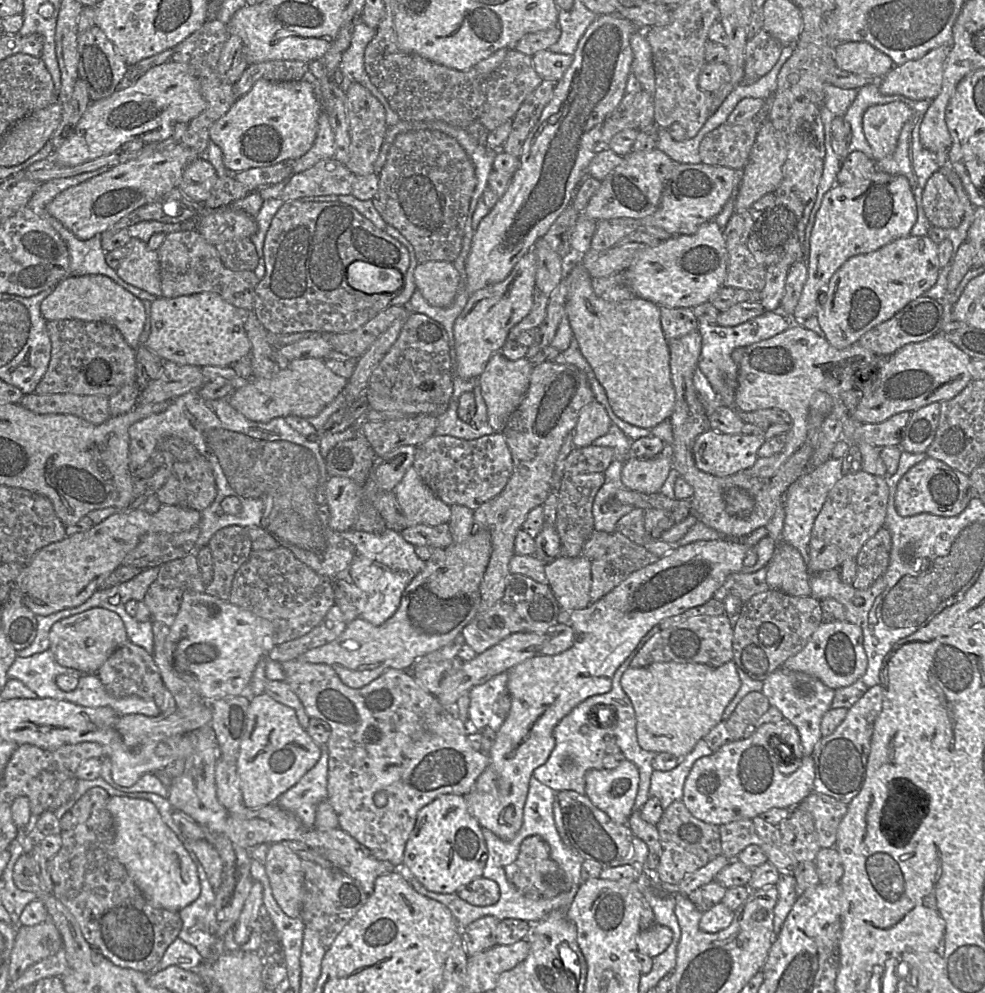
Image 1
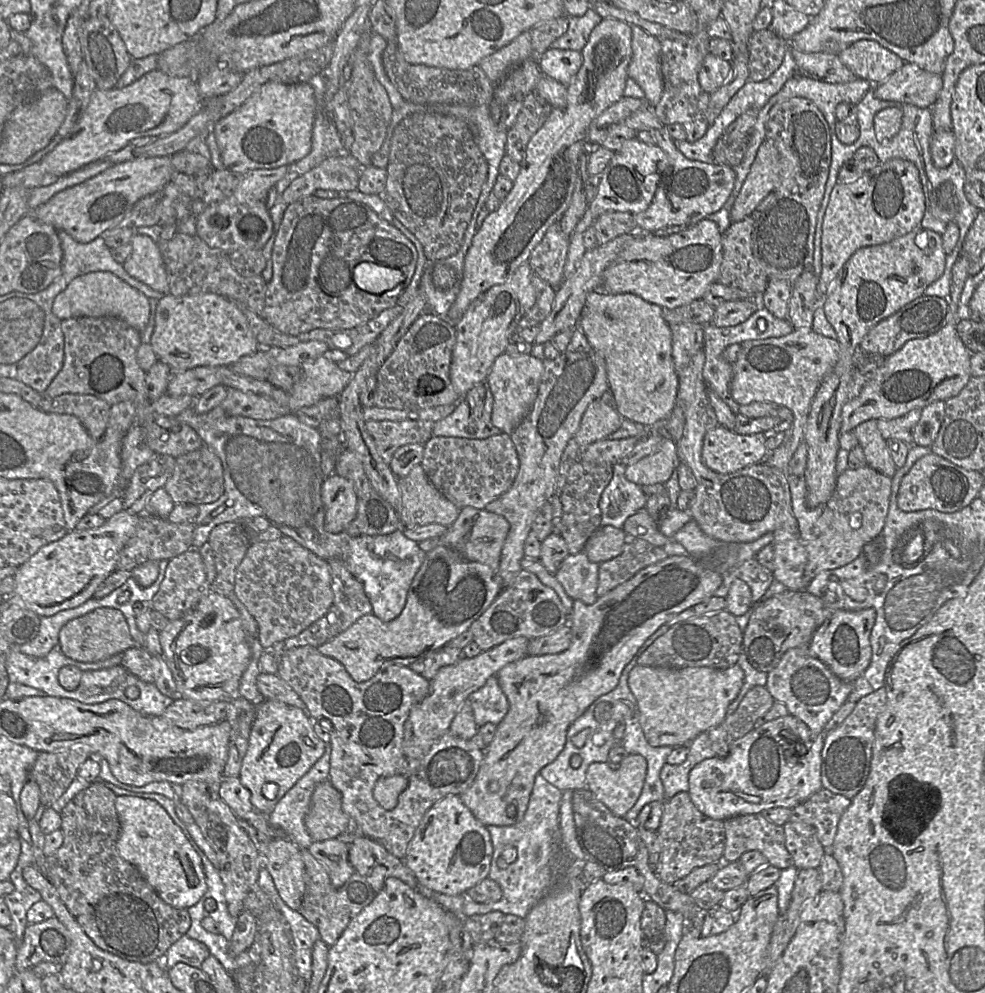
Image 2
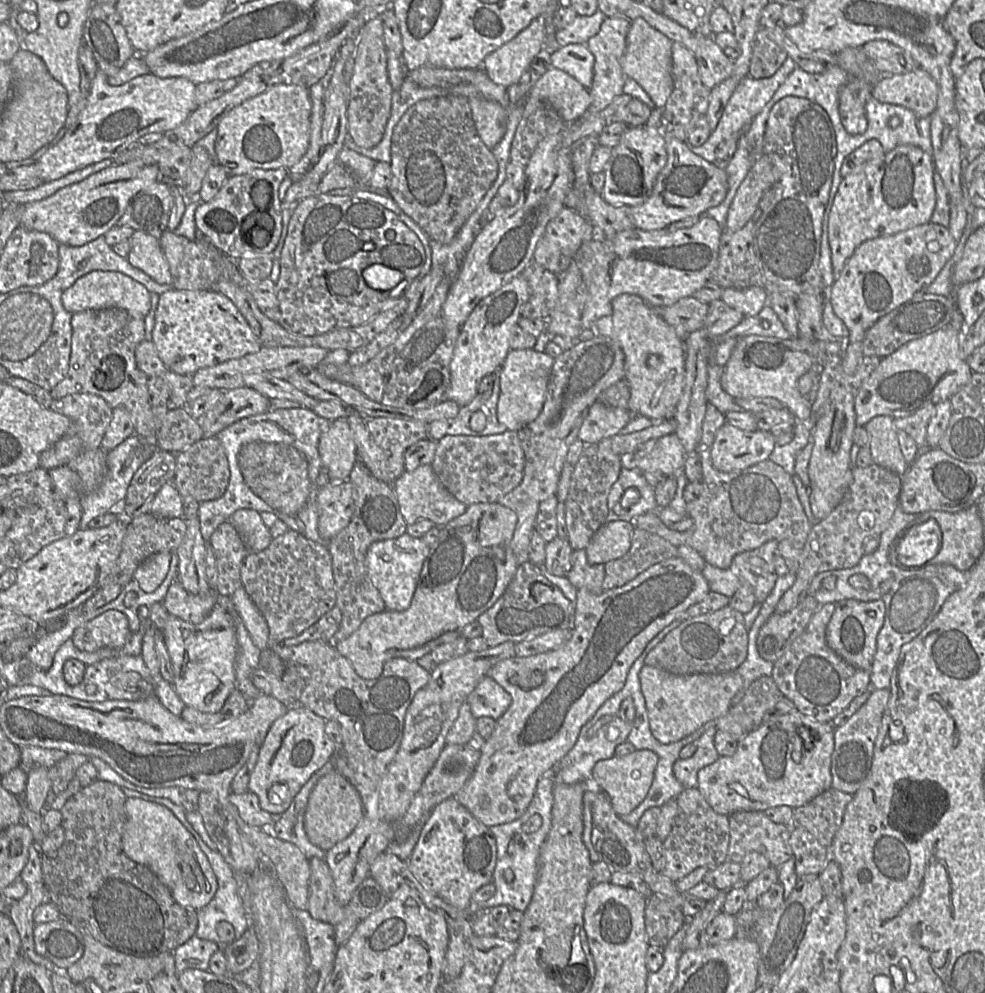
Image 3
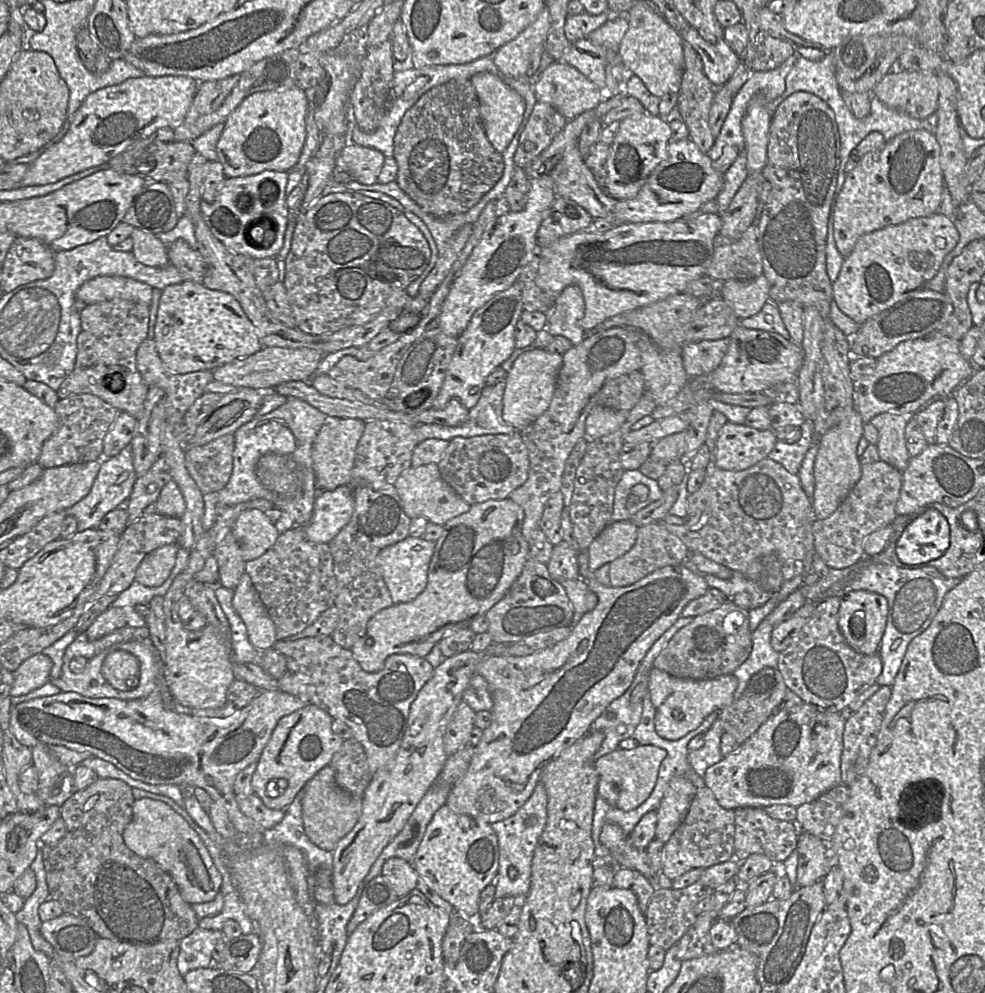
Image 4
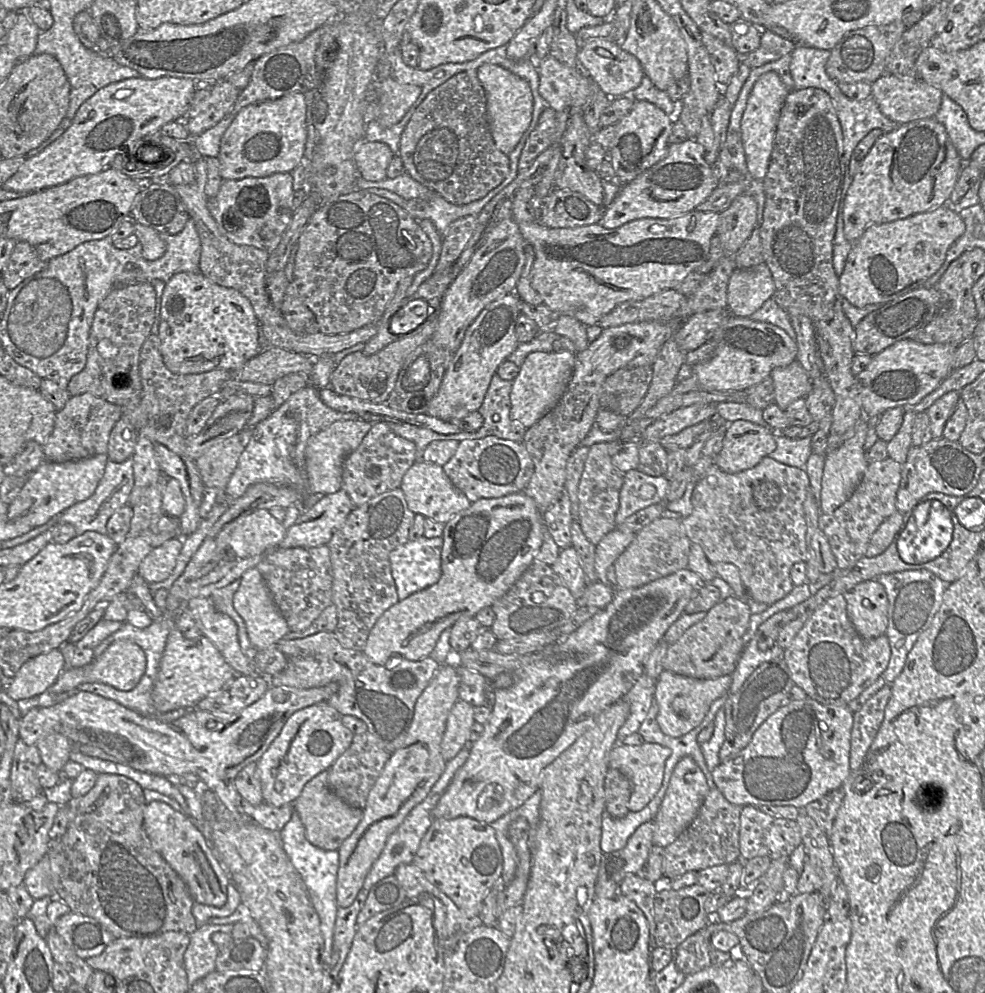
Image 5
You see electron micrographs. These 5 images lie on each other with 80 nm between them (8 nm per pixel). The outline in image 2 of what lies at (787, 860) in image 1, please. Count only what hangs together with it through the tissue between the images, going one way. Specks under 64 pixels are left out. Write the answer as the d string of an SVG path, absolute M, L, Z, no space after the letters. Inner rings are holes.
M761 813L740 815L724 822L724 863L736 862L747 851L761 852L768 864L780 870L794 865L785 846L783 826L766 820Z

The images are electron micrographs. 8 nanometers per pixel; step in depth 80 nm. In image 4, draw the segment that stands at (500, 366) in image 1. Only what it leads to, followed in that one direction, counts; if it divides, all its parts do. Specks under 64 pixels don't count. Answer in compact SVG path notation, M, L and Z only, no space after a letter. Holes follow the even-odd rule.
M533 349L518 356L505 380L502 418L507 424L521 432L549 408L562 364L563 355L545 349Z

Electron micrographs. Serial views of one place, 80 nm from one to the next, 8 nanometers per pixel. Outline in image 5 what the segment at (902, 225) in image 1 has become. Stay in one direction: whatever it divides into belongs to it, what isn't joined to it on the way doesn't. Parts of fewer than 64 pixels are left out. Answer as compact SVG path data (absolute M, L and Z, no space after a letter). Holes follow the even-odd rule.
M935 118L885 132L863 159L843 199L844 236L854 244L871 225L893 222L949 203L965 162Z

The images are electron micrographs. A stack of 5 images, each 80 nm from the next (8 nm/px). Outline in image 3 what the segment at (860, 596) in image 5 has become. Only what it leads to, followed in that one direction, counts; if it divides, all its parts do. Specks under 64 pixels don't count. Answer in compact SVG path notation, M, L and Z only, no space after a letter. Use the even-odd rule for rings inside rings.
M848 599L836 604L826 630L828 646L853 667L870 670L876 653L877 635L884 623L885 603L882 599L869 602Z

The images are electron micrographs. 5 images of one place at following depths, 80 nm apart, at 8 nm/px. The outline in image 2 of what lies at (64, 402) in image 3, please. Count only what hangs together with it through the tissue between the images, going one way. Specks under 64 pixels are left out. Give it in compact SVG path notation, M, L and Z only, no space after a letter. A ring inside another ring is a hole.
M69 393L43 397L38 408L47 413L74 415L94 440L101 439L108 426L110 405L93 395Z

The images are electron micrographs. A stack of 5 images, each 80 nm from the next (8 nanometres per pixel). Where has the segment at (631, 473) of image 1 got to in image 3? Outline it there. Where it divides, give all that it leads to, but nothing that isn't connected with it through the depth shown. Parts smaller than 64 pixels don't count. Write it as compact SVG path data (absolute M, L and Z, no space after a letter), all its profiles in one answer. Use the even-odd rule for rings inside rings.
M668 434L656 441L652 451L638 464L636 470L644 472L661 472L664 476L675 476L686 459L685 449L675 434Z

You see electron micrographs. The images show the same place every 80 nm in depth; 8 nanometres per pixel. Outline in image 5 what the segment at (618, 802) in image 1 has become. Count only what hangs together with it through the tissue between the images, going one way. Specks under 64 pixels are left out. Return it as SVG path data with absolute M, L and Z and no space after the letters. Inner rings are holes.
M617 743L609 754L610 769L619 770L631 782L632 793L628 802L631 812L648 805L661 788L670 748L657 743L631 746Z

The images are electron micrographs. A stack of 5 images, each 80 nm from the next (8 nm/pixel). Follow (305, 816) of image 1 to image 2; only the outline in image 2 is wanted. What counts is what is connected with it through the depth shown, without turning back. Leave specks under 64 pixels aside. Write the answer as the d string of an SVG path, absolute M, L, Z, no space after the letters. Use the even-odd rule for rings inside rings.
M328 743L323 755L283 795L269 814L269 822L300 849L307 849L313 842L305 826L305 816L315 787L329 779L330 756L331 745Z

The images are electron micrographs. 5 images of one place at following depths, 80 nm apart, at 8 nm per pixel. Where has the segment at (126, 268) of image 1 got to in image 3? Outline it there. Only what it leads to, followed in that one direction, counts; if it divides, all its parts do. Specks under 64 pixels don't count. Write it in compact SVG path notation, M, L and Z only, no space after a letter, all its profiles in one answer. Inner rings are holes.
M136 230L130 237L129 263L143 271L159 284L171 284L172 277L168 262L163 254L159 239L147 231Z

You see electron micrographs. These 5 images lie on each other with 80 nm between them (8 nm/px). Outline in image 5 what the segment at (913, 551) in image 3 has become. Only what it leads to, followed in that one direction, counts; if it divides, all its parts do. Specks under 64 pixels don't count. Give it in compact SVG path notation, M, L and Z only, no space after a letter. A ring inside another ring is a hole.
M937 500L920 501L898 534L897 550L908 564L922 564L941 556L953 538L953 520L946 506Z

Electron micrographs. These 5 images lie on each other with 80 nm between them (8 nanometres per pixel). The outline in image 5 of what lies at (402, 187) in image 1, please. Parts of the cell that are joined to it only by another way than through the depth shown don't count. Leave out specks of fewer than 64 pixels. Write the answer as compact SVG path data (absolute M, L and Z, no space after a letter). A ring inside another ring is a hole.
M472 69L458 73L429 92L416 108L400 138L398 155L402 159L404 171L455 205L465 205L485 197L502 183L510 170L509 156L501 152L493 140L487 115L486 93L476 71Z

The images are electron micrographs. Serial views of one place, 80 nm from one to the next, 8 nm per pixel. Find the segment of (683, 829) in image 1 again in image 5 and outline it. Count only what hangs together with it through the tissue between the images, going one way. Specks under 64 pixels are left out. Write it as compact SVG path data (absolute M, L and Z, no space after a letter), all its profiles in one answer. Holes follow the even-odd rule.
M709 781L710 791L691 824L670 845L664 848L663 878L675 880L683 874L709 867L731 864L740 859L739 828L741 806L730 803Z

